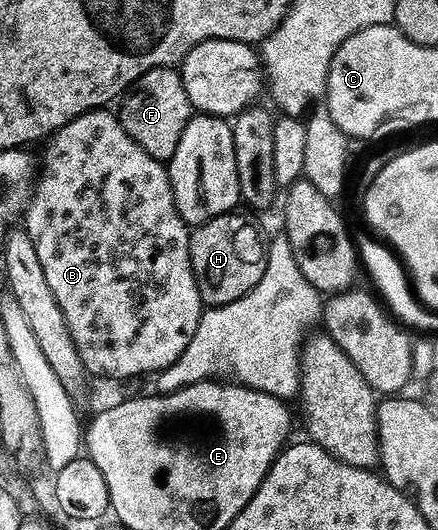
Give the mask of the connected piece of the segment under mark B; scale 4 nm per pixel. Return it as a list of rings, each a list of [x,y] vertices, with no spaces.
[[[112,109],[88,110],[83,116],[71,120],[63,128],[54,130],[51,137],[44,143],[45,163],[40,163],[39,173],[35,178],[33,198],[29,209],[23,215],[23,226],[31,233],[35,248],[38,250],[40,267],[46,277],[47,285],[54,294],[55,303],[63,312],[71,340],[82,358],[88,373],[106,374],[109,378],[137,378],[140,374],[163,372],[173,362],[179,361],[181,354],[191,344],[191,336],[195,336],[195,328],[201,319],[203,303],[197,287],[196,276],[191,266],[191,256],[188,255],[190,227],[179,216],[179,208],[175,204],[175,196],[171,188],[169,171],[162,163],[157,162],[121,126],[120,117],[112,114]]]

